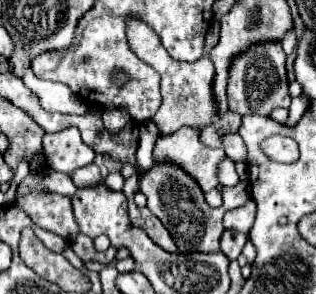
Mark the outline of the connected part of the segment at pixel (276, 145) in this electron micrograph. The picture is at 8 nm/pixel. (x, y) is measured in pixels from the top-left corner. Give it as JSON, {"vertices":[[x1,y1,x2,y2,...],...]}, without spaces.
{"vertices":[[269,136,261,142,261,150,275,162,295,162,299,158,297,144,287,136]]}

